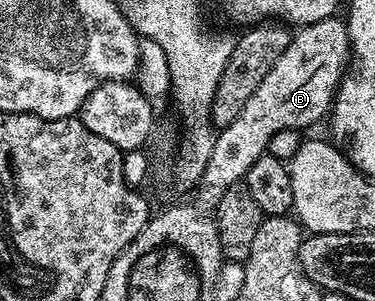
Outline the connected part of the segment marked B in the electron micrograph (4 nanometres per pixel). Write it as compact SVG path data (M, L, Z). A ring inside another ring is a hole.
M342 19L305 24L292 35L289 46L285 46L273 70L265 74L261 86L253 90L253 98L245 102L245 110L241 110L231 125L216 135L213 154L209 154L209 162L197 185L197 193L208 206L218 204L221 194L225 194L229 186L240 183L246 177L249 166L265 155L269 142L276 134L304 130L330 113L350 55L351 39Z

